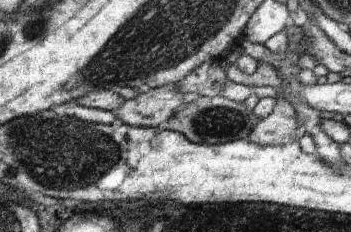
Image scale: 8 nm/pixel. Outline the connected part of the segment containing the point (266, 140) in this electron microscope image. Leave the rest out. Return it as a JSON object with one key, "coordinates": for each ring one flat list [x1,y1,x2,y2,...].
{"coordinates":[[281,98,276,105,276,110,261,119,248,137,251,143,260,146,282,146,300,139,305,135,305,130,297,122,297,112,290,102]]}

